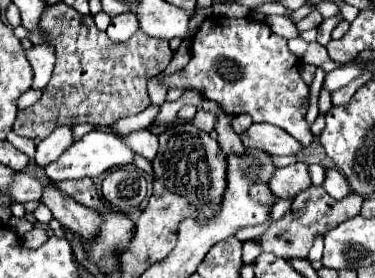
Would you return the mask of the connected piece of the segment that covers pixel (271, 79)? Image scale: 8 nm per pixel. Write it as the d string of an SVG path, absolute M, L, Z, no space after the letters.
M209 16L199 32L191 40L191 60L185 68L181 68L175 74L167 74L159 80L161 86L179 88L179 90L197 90L207 100L215 100L221 104L221 108L229 114L249 114L253 116L253 122L269 122L285 132L289 132L293 138L297 138L301 144L309 144L313 140L313 134L305 122L305 110L301 110L301 102L309 94L309 86L299 76L299 58L287 48L287 40L277 36L265 22L255 22L247 18L225 18L225 16Z

